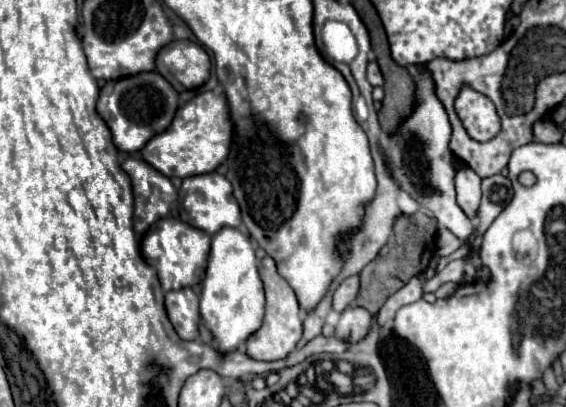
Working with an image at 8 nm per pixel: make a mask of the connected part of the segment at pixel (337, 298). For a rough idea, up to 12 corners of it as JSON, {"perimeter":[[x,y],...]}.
{"perimeter":[[360,276],[346,278],[334,292],[332,308],[352,306],[360,290]]}

